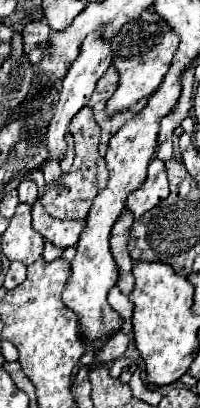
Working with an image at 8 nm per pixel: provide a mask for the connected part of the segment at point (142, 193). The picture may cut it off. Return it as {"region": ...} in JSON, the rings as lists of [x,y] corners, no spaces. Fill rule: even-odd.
{"region":[[[154,158],[148,166],[146,182],[140,186],[140,190],[130,194],[130,198],[126,200],[126,210],[130,210],[134,214],[134,218],[140,218],[148,210],[152,210],[158,202],[162,202],[164,198],[168,198],[166,168],[164,168],[162,160]]]}

